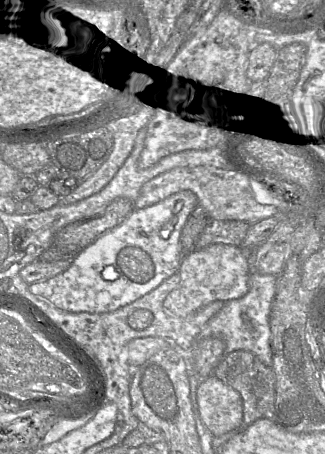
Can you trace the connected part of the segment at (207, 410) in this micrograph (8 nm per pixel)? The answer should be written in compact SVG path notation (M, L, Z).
M213 374L201 380L196 399L201 421L213 437L241 425L243 402L240 394Z

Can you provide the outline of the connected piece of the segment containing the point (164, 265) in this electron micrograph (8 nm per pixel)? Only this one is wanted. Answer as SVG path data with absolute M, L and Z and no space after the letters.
M180 191L157 204L134 209L121 224L75 255L67 270L45 281L29 284L29 291L47 298L58 308L69 312L107 313L134 302L178 272L183 259L182 229L197 206L198 200L194 193Z

